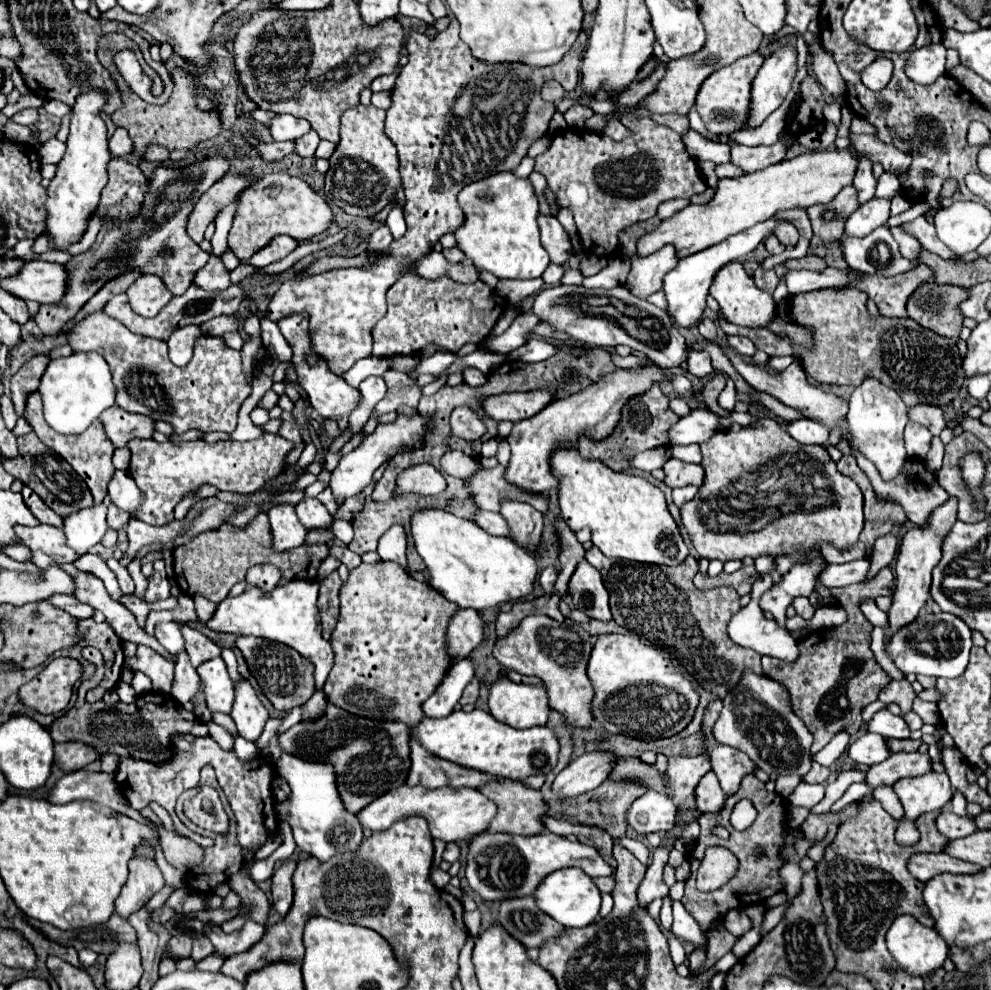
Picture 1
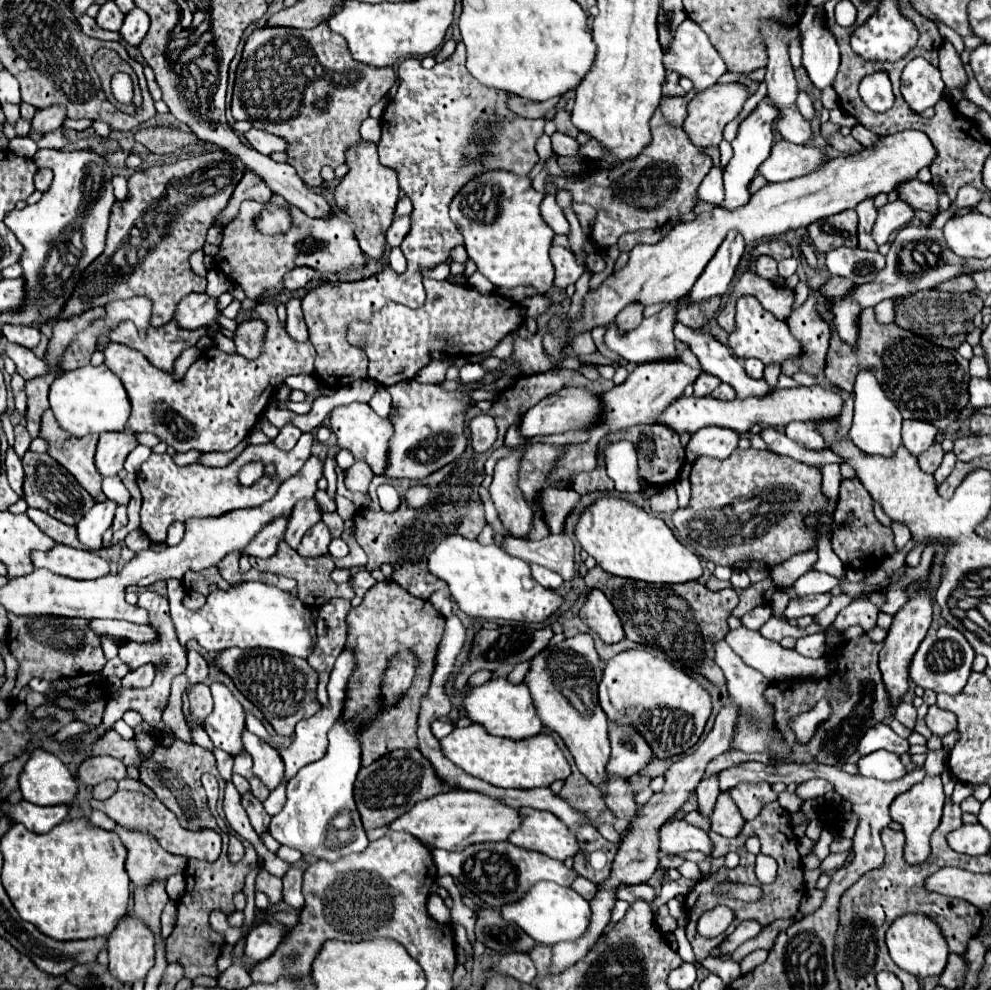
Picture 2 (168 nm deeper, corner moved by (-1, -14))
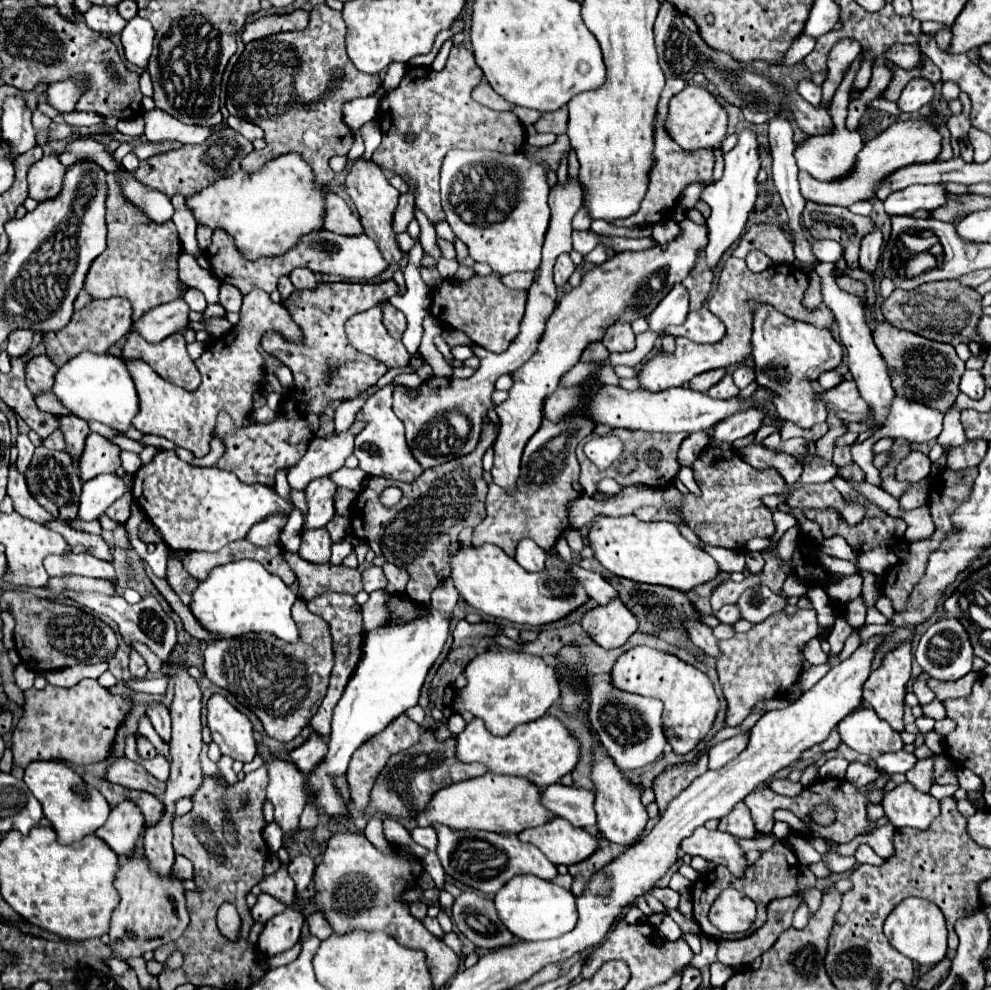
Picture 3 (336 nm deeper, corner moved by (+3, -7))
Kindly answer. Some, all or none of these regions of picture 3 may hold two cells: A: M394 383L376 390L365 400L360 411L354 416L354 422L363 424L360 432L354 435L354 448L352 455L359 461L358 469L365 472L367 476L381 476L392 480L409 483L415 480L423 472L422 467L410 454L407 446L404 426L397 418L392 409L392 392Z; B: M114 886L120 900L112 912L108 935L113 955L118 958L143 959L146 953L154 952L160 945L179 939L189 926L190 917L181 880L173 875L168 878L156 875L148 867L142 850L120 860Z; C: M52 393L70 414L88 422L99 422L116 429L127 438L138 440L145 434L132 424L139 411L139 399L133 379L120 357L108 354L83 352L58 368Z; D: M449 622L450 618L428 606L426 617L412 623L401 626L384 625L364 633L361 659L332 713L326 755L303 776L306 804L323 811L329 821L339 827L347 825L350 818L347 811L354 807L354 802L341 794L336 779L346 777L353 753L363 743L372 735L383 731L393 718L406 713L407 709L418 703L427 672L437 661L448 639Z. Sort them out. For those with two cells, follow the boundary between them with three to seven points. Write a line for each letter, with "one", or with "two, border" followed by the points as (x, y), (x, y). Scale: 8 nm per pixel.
A: one
B: one
C: one
D: one

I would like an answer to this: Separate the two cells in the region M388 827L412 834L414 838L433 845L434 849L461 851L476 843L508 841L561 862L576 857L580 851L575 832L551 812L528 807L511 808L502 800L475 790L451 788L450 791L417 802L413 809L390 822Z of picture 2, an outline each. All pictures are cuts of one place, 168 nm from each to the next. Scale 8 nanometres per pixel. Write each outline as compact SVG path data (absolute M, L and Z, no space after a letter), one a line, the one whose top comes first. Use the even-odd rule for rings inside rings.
M451 788L450 791L417 802L413 809L390 822L388 827L412 834L414 838L433 845L434 849L461 851L476 843L508 841L509 835L520 829L520 825L519 809L475 790Z
M524 807L519 809L519 815L521 815L520 829L509 835L508 842L511 842L511 844L520 848L527 848L527 850L541 852L549 858L561 862L567 860L567 858L576 857L580 851L579 840L577 840L575 832L551 812Z

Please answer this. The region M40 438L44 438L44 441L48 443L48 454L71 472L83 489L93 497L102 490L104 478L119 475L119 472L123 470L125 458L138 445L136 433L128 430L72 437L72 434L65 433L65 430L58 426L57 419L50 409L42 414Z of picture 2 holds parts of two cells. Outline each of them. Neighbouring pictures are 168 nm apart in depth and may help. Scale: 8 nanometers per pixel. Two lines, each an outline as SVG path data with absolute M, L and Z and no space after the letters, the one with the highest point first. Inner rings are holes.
M48 409L42 414L40 438L48 443L48 454L71 472L85 491L95 497L102 490L104 478L94 461L99 438L97 433L72 437L58 426L53 412Z
M128 430L100 434L94 461L101 477L119 475L123 470L125 458L138 445L137 442L136 433Z

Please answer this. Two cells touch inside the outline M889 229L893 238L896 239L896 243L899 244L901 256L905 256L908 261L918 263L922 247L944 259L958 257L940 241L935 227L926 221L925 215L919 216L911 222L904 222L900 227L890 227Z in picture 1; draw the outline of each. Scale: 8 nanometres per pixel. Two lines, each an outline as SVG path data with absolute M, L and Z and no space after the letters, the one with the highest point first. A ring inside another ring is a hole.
M925 215L919 216L911 222L904 222L900 226L903 231L915 237L915 240L918 240L919 244L925 249L938 254L944 259L957 258L958 255L953 253L940 241L936 234L935 227L933 224L926 221Z
M890 227L890 232L896 243L899 244L901 256L913 263L918 263L918 257L922 246L919 244L915 237L909 235L900 227Z

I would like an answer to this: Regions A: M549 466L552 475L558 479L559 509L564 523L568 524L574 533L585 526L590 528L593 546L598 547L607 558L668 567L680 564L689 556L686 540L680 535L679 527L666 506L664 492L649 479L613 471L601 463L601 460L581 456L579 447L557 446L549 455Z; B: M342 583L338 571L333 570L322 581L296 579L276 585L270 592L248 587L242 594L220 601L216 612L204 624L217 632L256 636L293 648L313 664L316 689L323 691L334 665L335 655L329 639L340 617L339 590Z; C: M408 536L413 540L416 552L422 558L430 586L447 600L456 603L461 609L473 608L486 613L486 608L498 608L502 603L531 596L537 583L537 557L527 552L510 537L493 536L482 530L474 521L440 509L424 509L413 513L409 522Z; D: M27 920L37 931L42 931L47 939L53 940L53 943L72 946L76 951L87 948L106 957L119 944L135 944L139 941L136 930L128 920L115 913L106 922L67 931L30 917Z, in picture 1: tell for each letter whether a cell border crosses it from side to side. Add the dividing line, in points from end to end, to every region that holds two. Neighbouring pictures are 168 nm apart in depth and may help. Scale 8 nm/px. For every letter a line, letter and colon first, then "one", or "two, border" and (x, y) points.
A: one
B: two, border (319, 581), (316, 605), (319, 610), (321, 634), (328, 640)
C: one
D: one

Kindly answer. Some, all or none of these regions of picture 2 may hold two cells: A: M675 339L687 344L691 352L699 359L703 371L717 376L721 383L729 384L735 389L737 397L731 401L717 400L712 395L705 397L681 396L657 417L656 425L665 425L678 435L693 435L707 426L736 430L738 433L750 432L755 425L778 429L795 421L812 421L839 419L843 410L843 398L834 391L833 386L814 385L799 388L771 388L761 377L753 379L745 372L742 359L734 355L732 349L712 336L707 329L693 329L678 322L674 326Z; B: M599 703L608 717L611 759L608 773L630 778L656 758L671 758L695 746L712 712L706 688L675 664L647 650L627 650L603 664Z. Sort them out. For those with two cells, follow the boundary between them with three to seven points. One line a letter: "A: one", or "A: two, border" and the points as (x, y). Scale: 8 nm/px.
A: two, border (772, 388), (765, 396), (750, 396), (745, 399), (736, 398)
B: two, border (608, 721), (617, 720), (633, 725), (644, 737), (655, 756)

